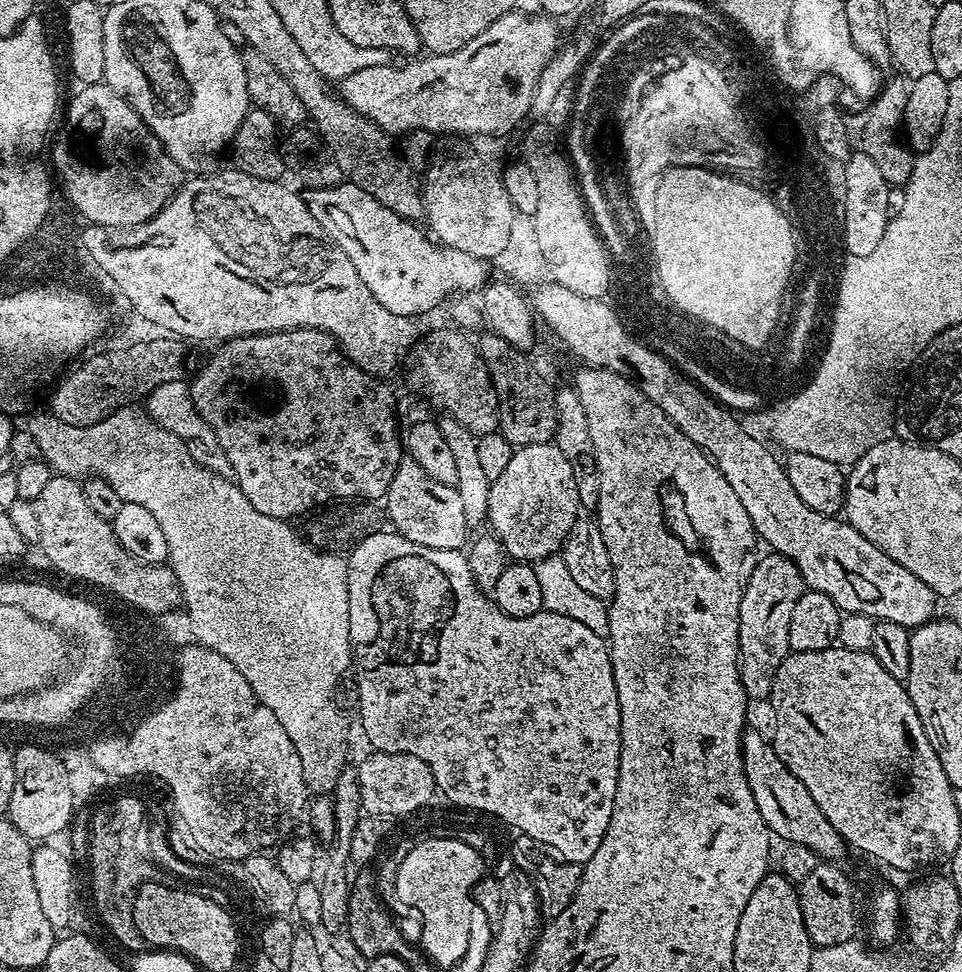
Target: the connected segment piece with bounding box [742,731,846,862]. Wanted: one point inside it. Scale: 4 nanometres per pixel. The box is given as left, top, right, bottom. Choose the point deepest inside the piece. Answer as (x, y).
(786, 807)

